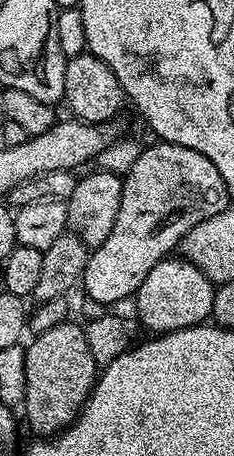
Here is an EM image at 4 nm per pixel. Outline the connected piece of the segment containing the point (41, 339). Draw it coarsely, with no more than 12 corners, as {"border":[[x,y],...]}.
{"border":[[83,327],[24,348],[22,409],[40,438],[69,428],[98,379]]}

